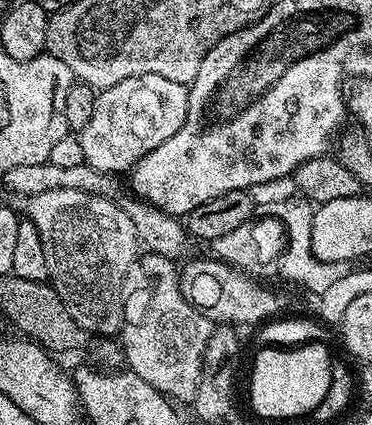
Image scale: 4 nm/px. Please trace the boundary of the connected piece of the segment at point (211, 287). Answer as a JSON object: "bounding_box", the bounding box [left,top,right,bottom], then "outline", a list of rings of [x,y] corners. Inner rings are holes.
{"bounding_box":[179,256,286,328],"outline":[[[213,256],[198,259],[181,267],[179,286],[184,296],[211,320],[218,324],[229,324],[234,328],[242,326],[257,327],[267,320],[277,319],[286,306],[286,298],[278,290],[269,290],[257,282],[257,277],[243,272],[229,262],[221,261]]]}

